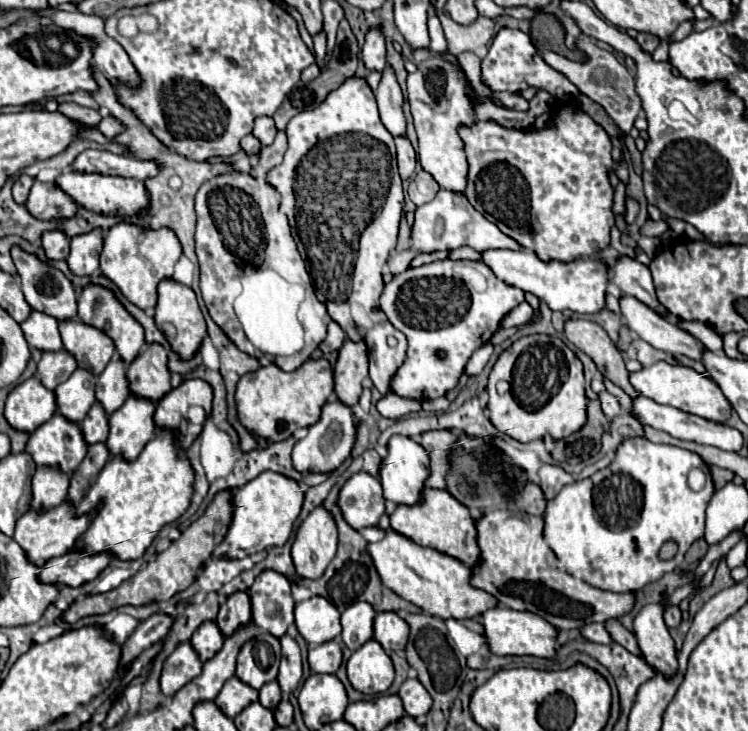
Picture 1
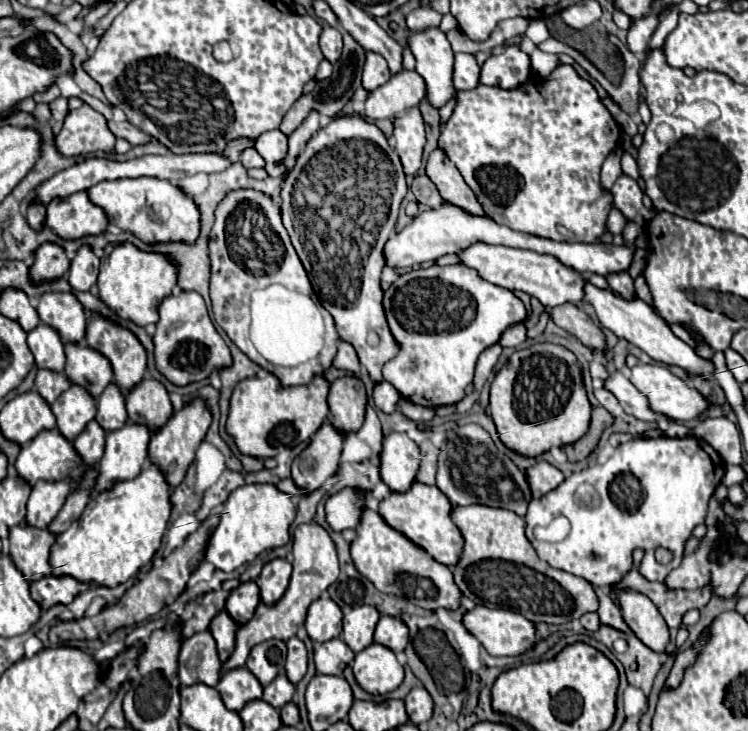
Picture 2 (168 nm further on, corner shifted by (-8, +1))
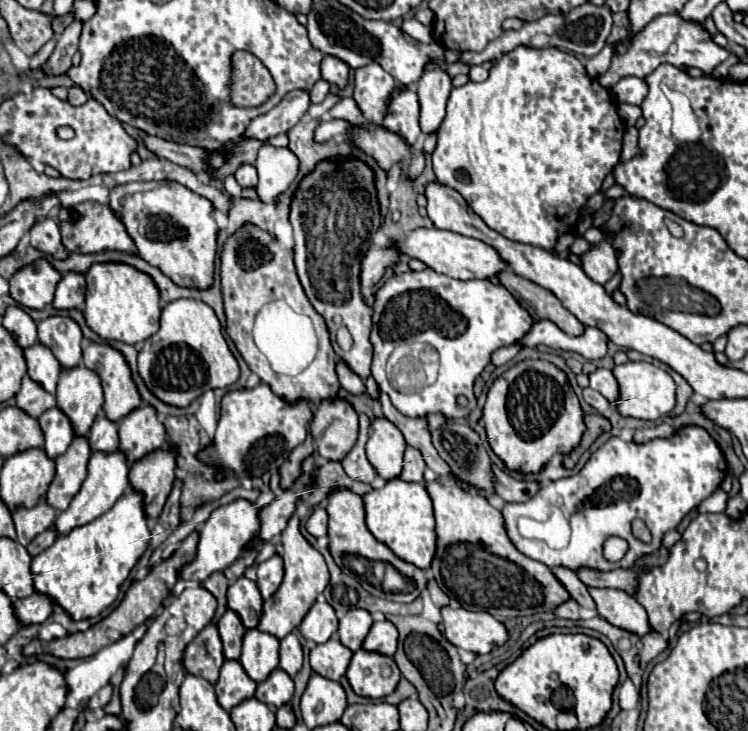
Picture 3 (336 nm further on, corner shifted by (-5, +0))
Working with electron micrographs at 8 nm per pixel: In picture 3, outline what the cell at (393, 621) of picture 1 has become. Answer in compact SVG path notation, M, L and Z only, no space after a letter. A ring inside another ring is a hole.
M391 621L373 623L369 635L363 641L363 649L377 651L377 653L393 657L397 651L397 637L399 637L399 633Z

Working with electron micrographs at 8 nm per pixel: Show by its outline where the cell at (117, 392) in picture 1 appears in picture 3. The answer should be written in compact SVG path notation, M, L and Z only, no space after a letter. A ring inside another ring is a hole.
M99 413L91 431L89 431L89 445L93 451L111 451L119 447L119 433L117 423L107 419L105 413Z

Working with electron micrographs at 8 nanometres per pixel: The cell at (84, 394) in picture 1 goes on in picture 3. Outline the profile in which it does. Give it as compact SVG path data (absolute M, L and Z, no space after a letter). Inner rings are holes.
M53 407L39 417L39 425L45 433L47 455L55 459L61 453L65 453L65 449L69 447L69 443L75 437L75 429L73 429L73 423L69 421L69 417L59 407Z

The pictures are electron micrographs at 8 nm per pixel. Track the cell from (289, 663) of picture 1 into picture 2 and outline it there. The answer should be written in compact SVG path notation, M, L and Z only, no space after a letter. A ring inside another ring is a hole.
M296 636L286 642L288 646L288 660L286 660L286 674L292 684L298 684L306 674L306 646Z

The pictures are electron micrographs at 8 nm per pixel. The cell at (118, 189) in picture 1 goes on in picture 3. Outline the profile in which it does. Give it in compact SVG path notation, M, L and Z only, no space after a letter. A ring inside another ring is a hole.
M135 181L113 189L109 207L121 217L139 255L159 267L177 285L197 285L207 289L207 285L213 283L217 223L211 217L213 207L207 199L177 181Z

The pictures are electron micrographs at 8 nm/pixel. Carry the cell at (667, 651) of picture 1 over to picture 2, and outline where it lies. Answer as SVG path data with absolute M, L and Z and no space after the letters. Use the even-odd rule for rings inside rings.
M620 592L618 604L624 622L648 648L656 652L666 650L670 642L670 632L662 614L656 610L654 602L648 596L636 592Z

